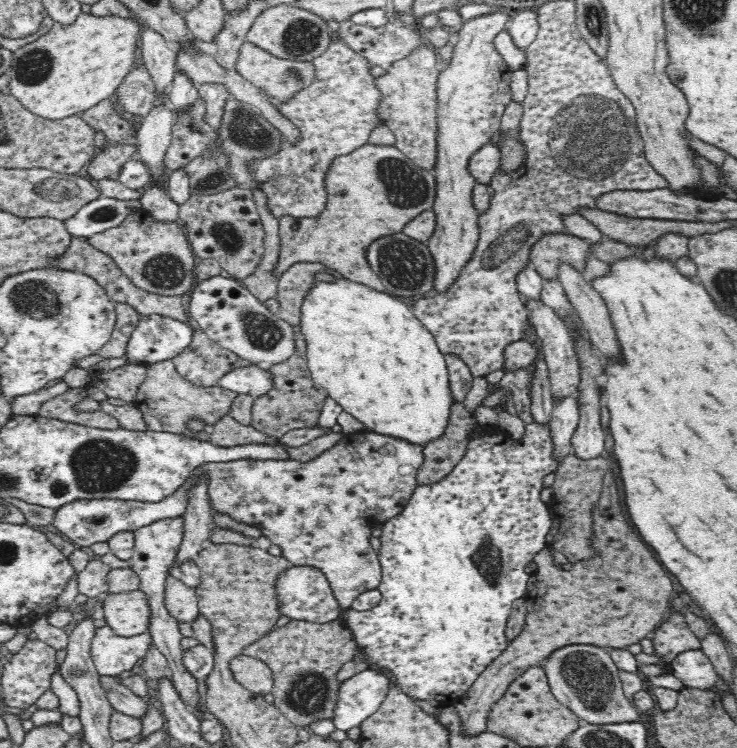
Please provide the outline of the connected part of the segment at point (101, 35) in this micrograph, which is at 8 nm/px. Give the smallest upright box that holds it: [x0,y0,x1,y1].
[6,14,140,120]

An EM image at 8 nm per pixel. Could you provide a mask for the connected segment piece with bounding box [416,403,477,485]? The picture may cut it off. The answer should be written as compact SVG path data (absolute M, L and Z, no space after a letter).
M463 403L450 406L448 425L443 435L424 445L424 462L416 475L418 485L434 485L450 474L462 460L476 425L474 411L469 412Z

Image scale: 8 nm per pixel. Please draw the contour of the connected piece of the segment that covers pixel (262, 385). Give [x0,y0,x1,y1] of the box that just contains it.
[217,366,274,400]

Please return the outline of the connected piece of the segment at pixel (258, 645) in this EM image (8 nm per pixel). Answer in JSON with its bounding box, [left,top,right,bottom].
[243,620,357,728]

